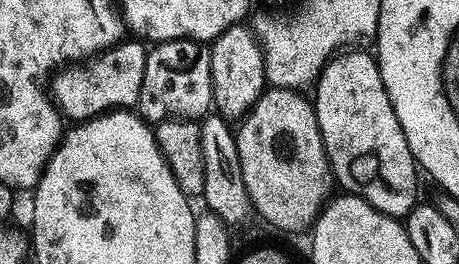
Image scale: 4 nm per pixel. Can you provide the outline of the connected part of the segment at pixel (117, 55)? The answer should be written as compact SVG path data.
M126 40L105 51L90 64L90 68L72 66L59 71L50 84L55 105L76 122L97 117L107 110L135 107L143 87L147 53L140 43Z

